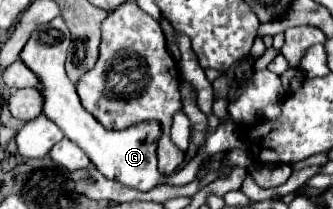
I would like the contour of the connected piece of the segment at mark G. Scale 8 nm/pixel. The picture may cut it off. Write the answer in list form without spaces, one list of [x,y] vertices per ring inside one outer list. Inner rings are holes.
[[[58,16],[52,22],[44,24],[32,32],[20,58],[34,74],[38,74],[38,78],[42,82],[44,114],[60,126],[60,130],[64,132],[66,138],[76,142],[88,154],[92,164],[106,178],[116,180],[122,186],[128,186],[128,188],[134,188],[140,192],[150,192],[152,188],[156,188],[160,184],[182,186],[195,180],[200,164],[206,158],[214,156],[216,152],[248,147],[238,126],[220,124],[218,130],[206,140],[206,144],[187,162],[182,170],[170,176],[160,174],[156,168],[156,140],[160,138],[160,126],[156,122],[140,122],[140,124],[124,128],[124,130],[108,130],[108,128],[100,126],[100,122],[88,110],[84,110],[84,106],[80,104],[80,98],[76,94],[76,86],[68,80],[68,76],[64,72],[66,52],[68,52],[70,44],[72,44],[72,34],[68,34],[68,26],[66,26],[64,18]]]

